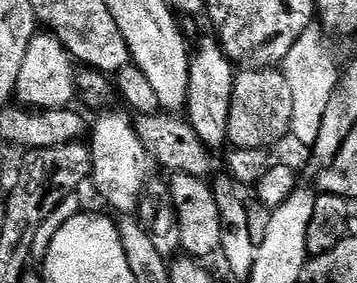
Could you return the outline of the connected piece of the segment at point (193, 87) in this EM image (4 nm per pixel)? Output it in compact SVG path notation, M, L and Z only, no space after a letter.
M215 36L202 38L189 58L186 118L199 139L211 146L227 142L230 102L235 80L232 66L231 58L227 57L221 42Z

